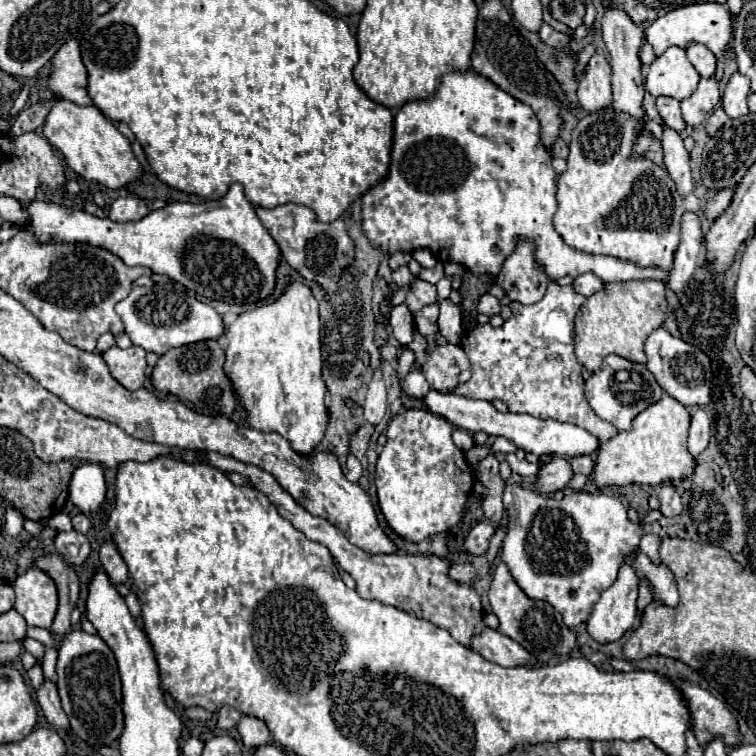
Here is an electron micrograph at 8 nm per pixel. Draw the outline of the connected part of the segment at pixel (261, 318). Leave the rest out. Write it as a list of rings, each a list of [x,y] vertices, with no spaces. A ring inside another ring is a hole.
[[[290,282],[280,298],[262,304],[254,310],[242,312],[230,328],[226,328],[228,348],[224,370],[234,384],[236,398],[248,412],[246,426],[256,430],[278,430],[292,448],[300,454],[310,454],[324,438],[328,426],[326,384],[322,380],[322,352],[320,352],[320,322],[318,302],[312,290],[302,282]]]

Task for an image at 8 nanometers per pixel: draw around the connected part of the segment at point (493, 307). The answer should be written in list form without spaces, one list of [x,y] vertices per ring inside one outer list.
[[[484,294],[478,302],[478,312],[486,314],[486,316],[494,316],[494,314],[500,314],[500,302],[498,298],[494,298],[492,294]]]

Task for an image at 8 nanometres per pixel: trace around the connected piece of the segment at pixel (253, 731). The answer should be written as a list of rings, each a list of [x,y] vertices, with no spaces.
[[[242,716],[240,718],[238,734],[242,738],[244,748],[248,748],[248,750],[254,750],[258,746],[272,742],[272,736],[270,736],[270,730],[266,728],[266,724],[254,716]]]

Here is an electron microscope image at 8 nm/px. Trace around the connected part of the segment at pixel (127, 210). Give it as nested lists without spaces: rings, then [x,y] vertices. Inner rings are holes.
[[[122,196],[112,202],[108,210],[108,218],[112,218],[114,222],[132,222],[132,220],[144,218],[148,212],[150,210],[144,200],[134,198],[134,196]]]

